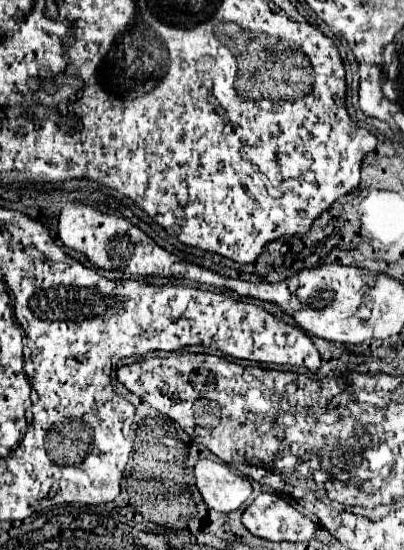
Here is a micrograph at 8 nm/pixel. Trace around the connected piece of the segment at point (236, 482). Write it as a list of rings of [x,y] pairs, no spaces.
[[[198,460],[194,478],[206,506],[216,512],[234,512],[252,494],[250,480],[214,460]]]

